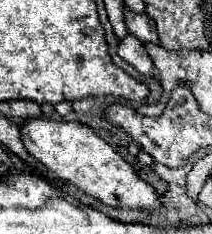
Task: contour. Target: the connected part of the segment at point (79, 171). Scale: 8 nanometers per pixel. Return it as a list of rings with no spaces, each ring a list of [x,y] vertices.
[[[30,118],[20,126],[20,140],[24,148],[58,180],[74,184],[104,204],[120,208],[158,208],[158,192],[140,180],[134,168],[86,124],[52,118]]]

